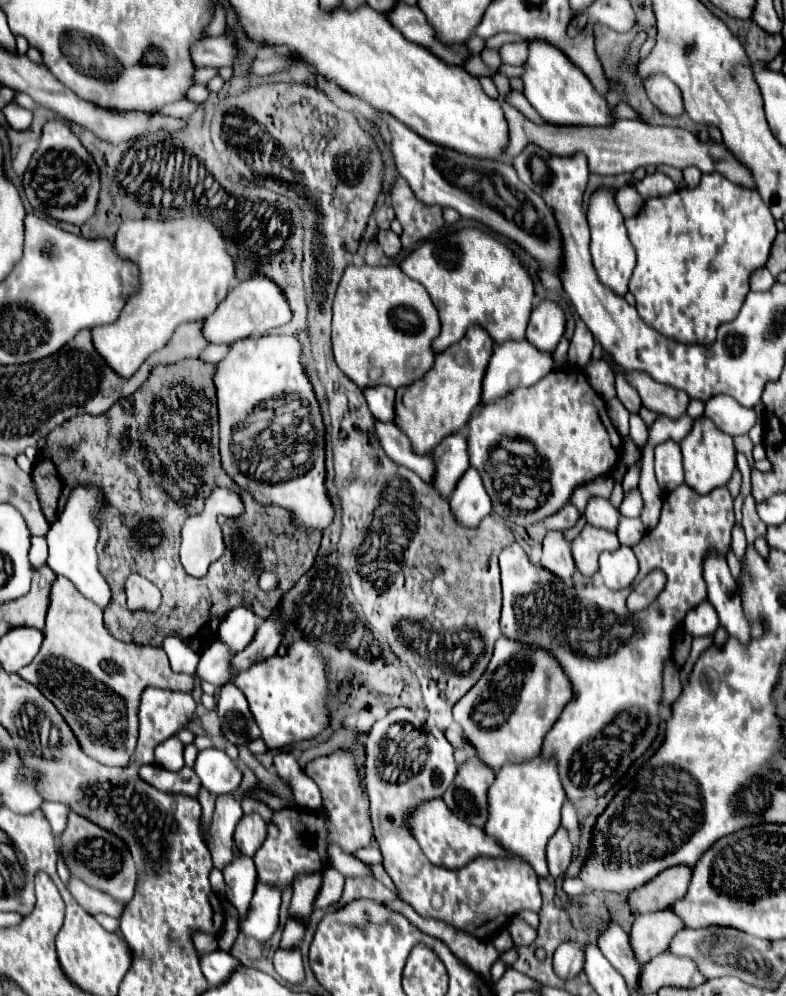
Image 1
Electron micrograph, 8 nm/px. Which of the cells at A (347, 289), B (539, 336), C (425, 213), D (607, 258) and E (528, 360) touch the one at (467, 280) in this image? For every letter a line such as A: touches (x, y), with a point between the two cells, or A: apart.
A: touches (431, 303)
B: touches (528, 320)
C: touches (419, 244)
D: apart
E: touches (509, 340)

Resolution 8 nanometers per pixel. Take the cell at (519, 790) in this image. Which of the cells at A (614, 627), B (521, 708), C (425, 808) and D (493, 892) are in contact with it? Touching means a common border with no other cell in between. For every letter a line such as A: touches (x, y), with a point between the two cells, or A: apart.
A: touches (557, 773)
B: touches (517, 763)
C: touches (494, 841)
D: touches (525, 862)

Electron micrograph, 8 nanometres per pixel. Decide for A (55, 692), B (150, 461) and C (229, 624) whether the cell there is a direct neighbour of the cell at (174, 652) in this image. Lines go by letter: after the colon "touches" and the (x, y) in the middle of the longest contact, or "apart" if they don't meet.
A: touches (170, 665)
B: touches (182, 640)
C: apart

